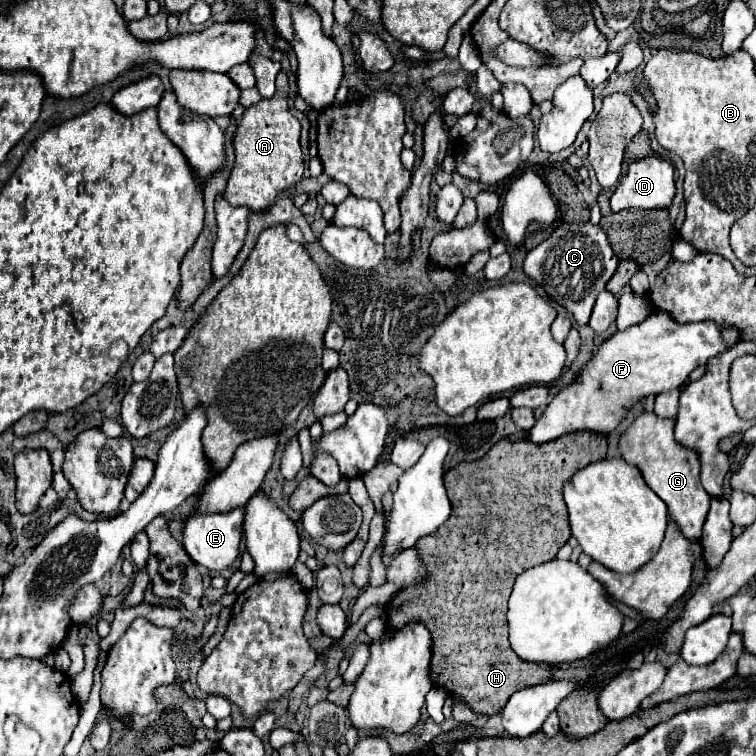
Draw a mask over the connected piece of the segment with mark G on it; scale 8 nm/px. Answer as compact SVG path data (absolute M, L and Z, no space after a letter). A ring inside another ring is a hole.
M644 411L620 437L620 451L628 463L642 471L650 489L654 489L660 499L664 499L668 505L668 515L678 525L682 535L690 541L698 541L702 537L702 525L710 509L710 495L700 483L698 455L674 441L674 421L660 419L652 411Z

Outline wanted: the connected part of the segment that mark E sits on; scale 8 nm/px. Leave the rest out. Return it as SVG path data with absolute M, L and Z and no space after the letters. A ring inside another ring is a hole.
M236 507L234 511L228 511L228 513L210 513L210 515L192 509L192 513L188 515L188 519L184 521L184 527L182 527L184 549L190 555L190 559L210 571L222 571L222 569L230 567L236 561L236 557L240 555L242 515L244 515L242 507Z

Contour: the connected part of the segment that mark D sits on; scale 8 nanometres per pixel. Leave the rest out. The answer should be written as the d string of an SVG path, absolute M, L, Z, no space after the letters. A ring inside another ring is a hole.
M650 155L644 157L640 161L630 163L628 173L622 177L622 181L618 183L618 187L614 189L612 197L610 197L610 205L612 211L622 211L622 209L630 209L630 207L638 207L638 209L660 209L660 207L670 207L672 197L676 193L674 187L674 167L670 161Z

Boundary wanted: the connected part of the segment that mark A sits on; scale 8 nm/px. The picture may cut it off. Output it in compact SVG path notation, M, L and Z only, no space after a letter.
M280 71L276 77L276 93L270 99L260 99L254 107L246 109L242 119L236 125L234 131L234 167L230 171L228 177L228 185L226 185L226 193L224 199L230 205L246 205L252 211L264 211L278 193L294 187L304 173L304 161L302 161L302 149L300 149L300 121L290 113L288 107L288 75L286 71Z

